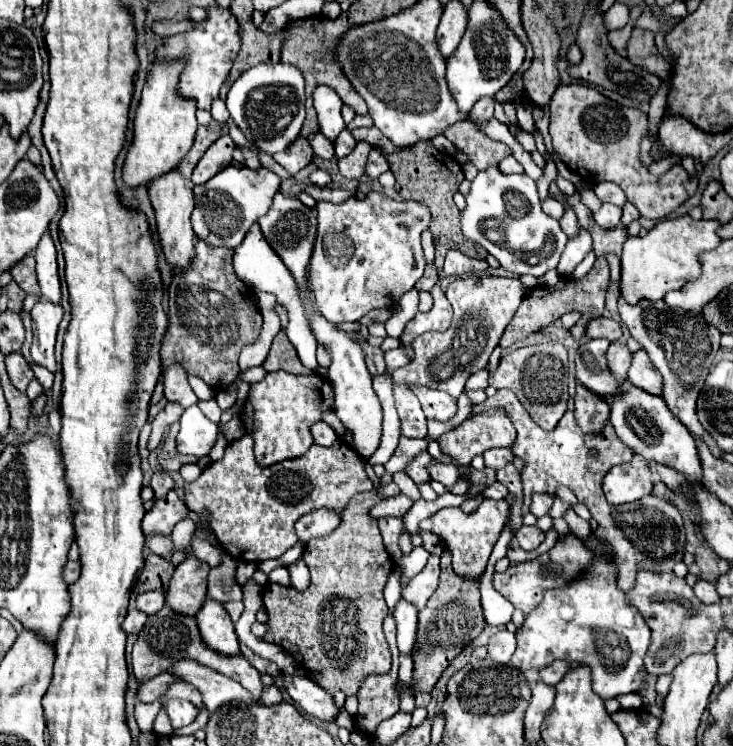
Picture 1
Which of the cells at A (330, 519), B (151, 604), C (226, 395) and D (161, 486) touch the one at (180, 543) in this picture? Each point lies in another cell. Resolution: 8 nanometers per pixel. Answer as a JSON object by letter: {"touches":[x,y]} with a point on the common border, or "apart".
{"A":"apart","B":"apart","C":"apart","D":"apart"}

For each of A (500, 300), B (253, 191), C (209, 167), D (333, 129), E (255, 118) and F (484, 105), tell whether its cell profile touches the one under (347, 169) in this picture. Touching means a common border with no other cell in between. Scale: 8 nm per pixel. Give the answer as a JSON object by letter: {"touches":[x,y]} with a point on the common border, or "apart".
{"A":"apart","B":"apart","C":"apart","D":"apart","E":"apart","F":"apart"}

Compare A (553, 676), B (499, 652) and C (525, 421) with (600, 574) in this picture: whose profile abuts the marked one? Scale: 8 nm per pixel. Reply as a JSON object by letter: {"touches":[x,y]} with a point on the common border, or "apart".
{"A":{"touches":[556,660]},"B":{"touches":[514,650]},"C":{"touches":[615,575]}}

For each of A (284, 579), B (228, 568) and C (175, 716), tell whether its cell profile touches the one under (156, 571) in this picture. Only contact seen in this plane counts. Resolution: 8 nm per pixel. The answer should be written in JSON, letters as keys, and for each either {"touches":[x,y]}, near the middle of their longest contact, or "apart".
{"A":"apart","B":"apart","C":"apart"}

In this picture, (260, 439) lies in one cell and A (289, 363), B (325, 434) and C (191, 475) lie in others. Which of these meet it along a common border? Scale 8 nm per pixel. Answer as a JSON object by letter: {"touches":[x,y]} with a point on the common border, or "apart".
{"A":{"touches":[289,373]},"B":{"touches":[311,431]},"C":"apart"}

